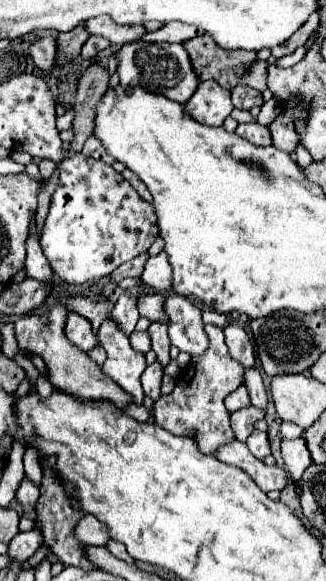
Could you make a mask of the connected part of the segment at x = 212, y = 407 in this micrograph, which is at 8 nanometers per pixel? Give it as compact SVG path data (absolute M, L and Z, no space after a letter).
M206 324L204 330L210 340L208 350L200 356L192 356L190 366L182 374L180 382L176 382L174 390L154 402L154 418L158 426L170 432L194 438L204 454L214 454L222 444L234 442L234 432L230 428L230 412L226 412L224 398L242 384L244 366L230 356L222 328Z

